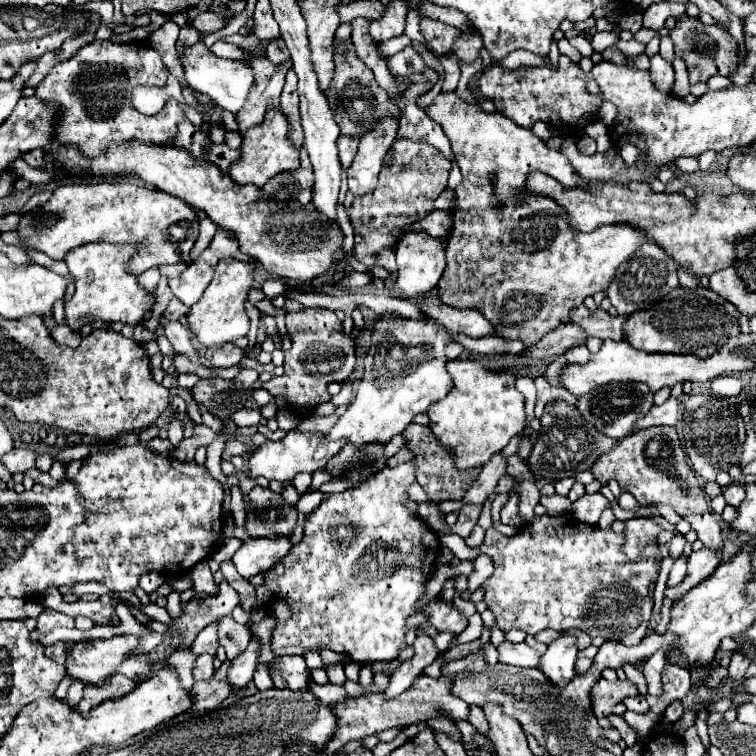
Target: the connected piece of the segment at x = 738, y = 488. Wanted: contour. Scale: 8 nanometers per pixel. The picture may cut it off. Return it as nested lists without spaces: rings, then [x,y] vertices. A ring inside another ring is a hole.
[[[730,484],[730,486],[726,486],[724,488],[724,498],[726,498],[726,502],[730,506],[738,508],[740,502],[744,500],[744,486],[742,484]]]

